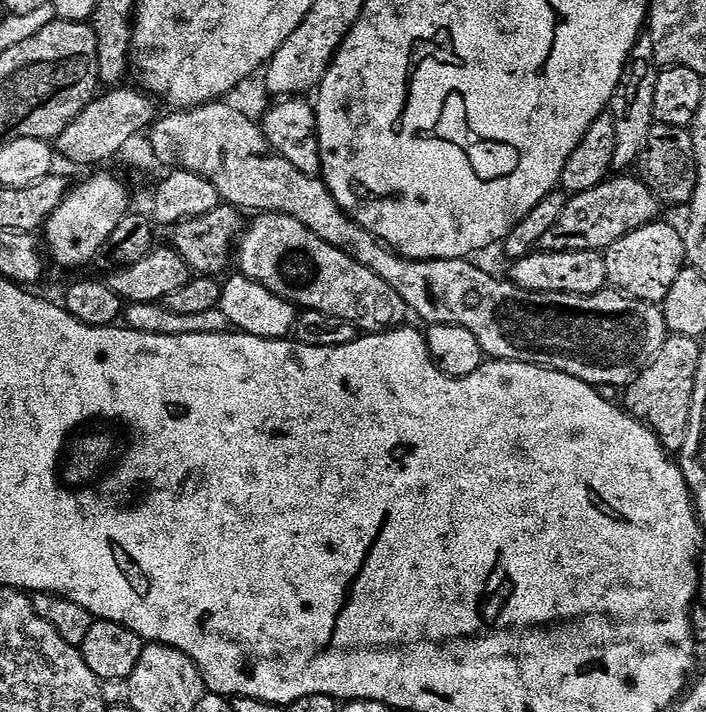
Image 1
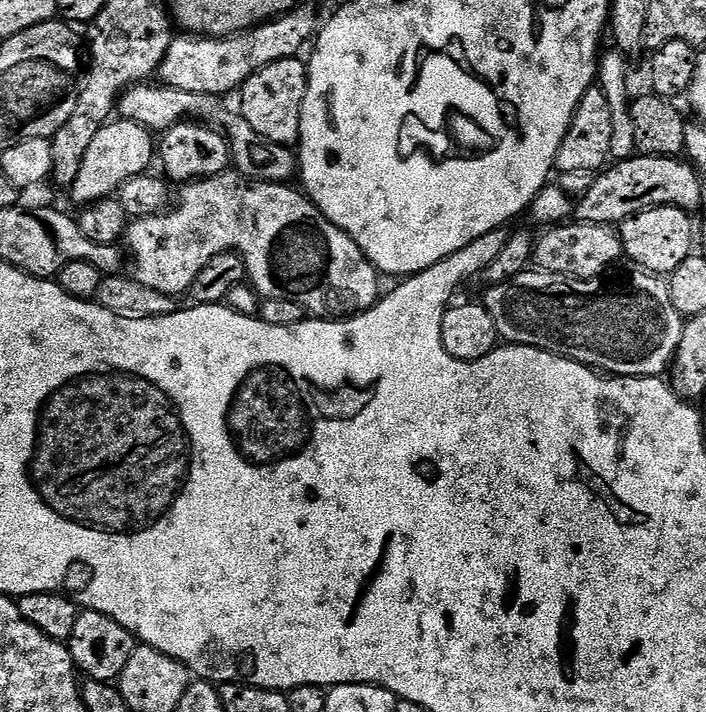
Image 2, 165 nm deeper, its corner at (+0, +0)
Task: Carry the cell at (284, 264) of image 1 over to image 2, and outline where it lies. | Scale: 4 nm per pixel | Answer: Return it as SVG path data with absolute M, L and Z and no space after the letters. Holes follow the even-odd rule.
M229 170L227 172L221 172L219 176L211 176L210 178L206 178L205 180L193 180L191 184L183 185L183 187L181 187L179 189L180 201L178 201L177 204L175 201L175 203L173 203L171 205L171 207L169 207L167 210L160 212L159 215L147 216L144 219L133 219L131 221L131 223L129 223L129 225L127 227L127 231L126 231L126 241L128 240L129 245L127 244L127 247L130 249L130 252L131 252L130 247L132 247L132 252L134 255L136 255L136 272L134 271L135 280L137 280L138 282L142 282L142 286L150 286L154 290L158 290L158 294L166 294L167 296L170 296L173 298L180 298L180 295L182 295L183 292L185 295L185 293L187 293L189 291L189 289L191 289L192 283L198 278L199 272L202 271L203 268L206 267L211 262L212 258L214 258L216 255L222 255L224 253L239 253L241 259L244 260L244 266L245 266L245 270L247 272L247 275L246 275L247 279L250 281L251 287L255 288L257 293L259 293L259 295L261 297L267 298L269 300L285 300L286 302L298 303L301 306L303 306L303 308L305 309L305 311L308 314L315 313L313 311L315 310L315 308L317 308L317 310L320 311L317 313L323 314L325 317L333 318L333 319L347 319L349 316L359 315L360 313L366 311L367 309L372 308L373 305L375 305L377 303L377 301L379 300L379 298L382 294L382 287L380 288L381 277L380 277L380 274L378 273L378 271L376 270L376 268L373 267L373 265L371 263L369 263L367 258L365 258L364 252L357 245L357 243L354 242L354 240L351 238L351 236L349 236L349 234L347 234L347 232L345 232L343 230L339 230L338 232L336 232L336 229L338 229L338 226L329 222L326 219L326 217L324 217L323 214L321 214L319 209L317 209L315 207L315 205L312 204L312 201L310 201L308 199L308 197L305 195L305 193L303 191L301 191L301 189L299 187L296 187L297 189L296 188L290 188L290 187L292 187L292 186L286 182L282 183L282 184L271 184L270 182L262 182L261 180L250 180L250 179L248 179L247 176L241 176L240 173L235 171L235 170ZM319 260L320 260L320 281L318 281L316 284L316 263L318 263Z

